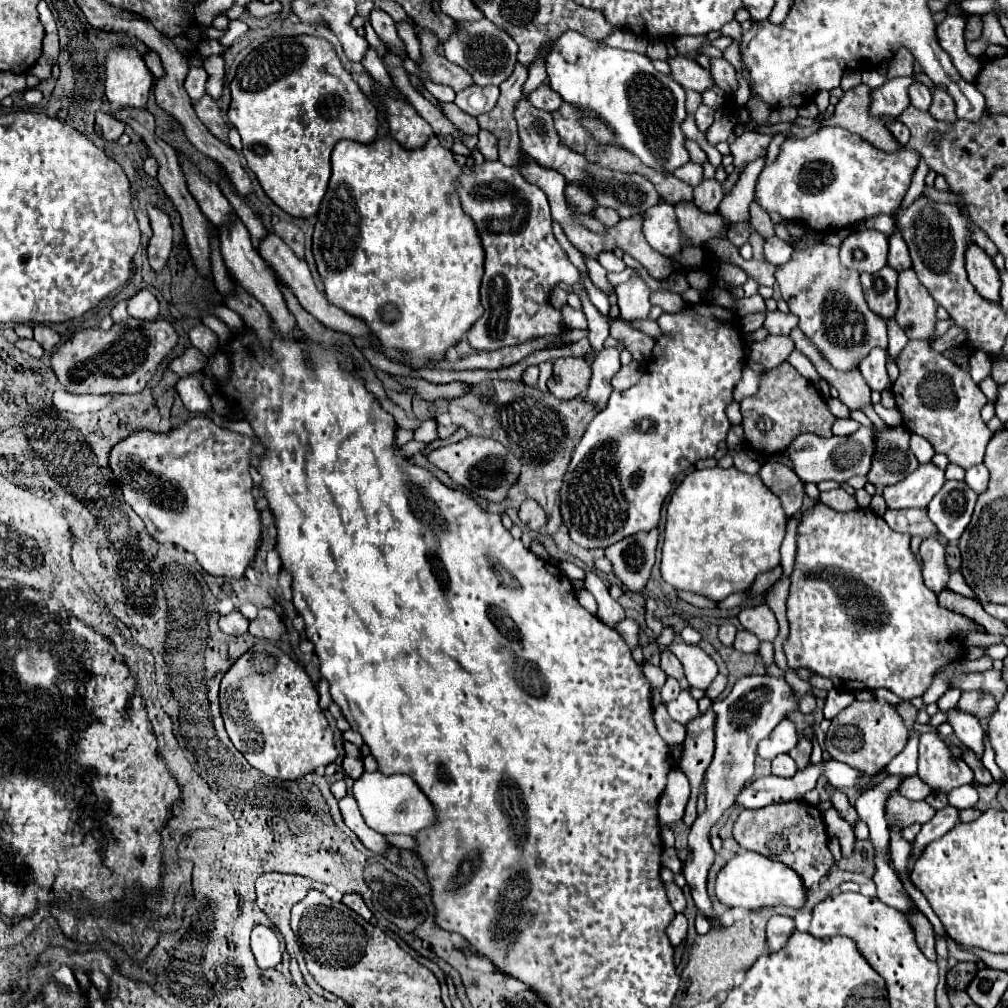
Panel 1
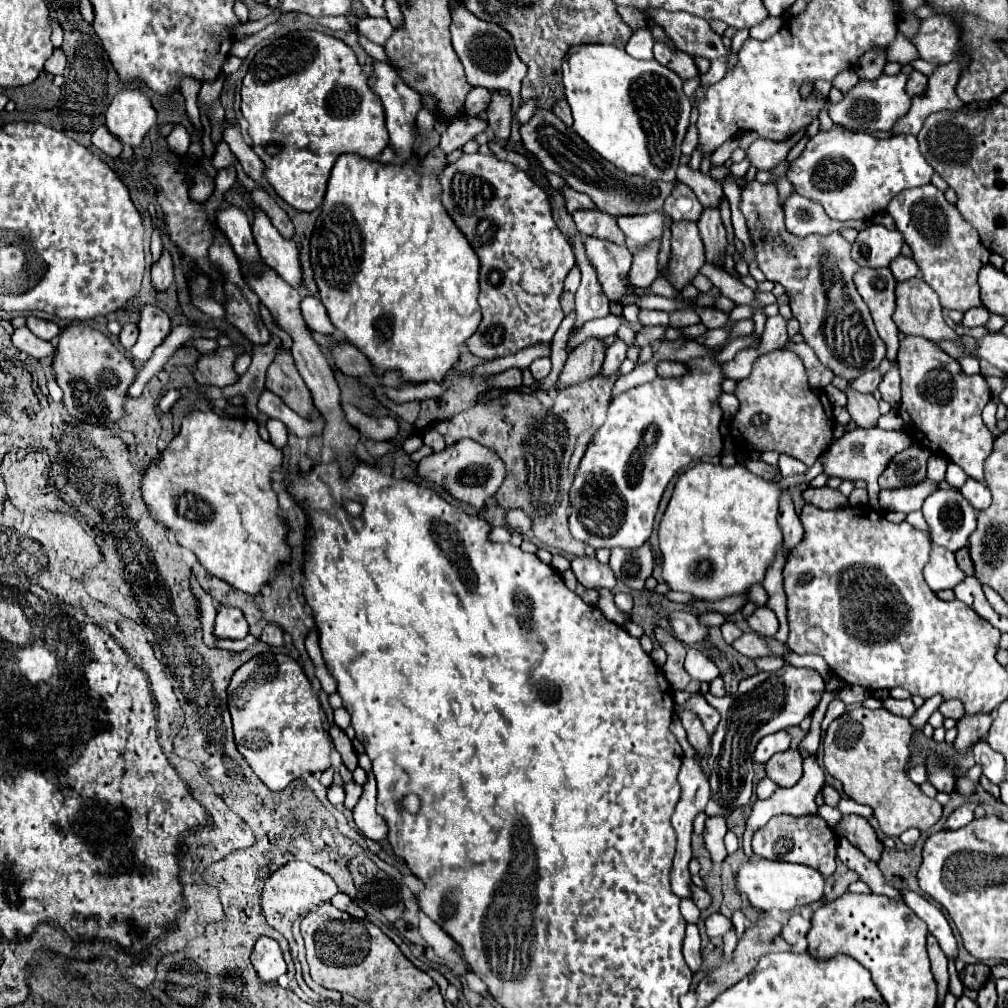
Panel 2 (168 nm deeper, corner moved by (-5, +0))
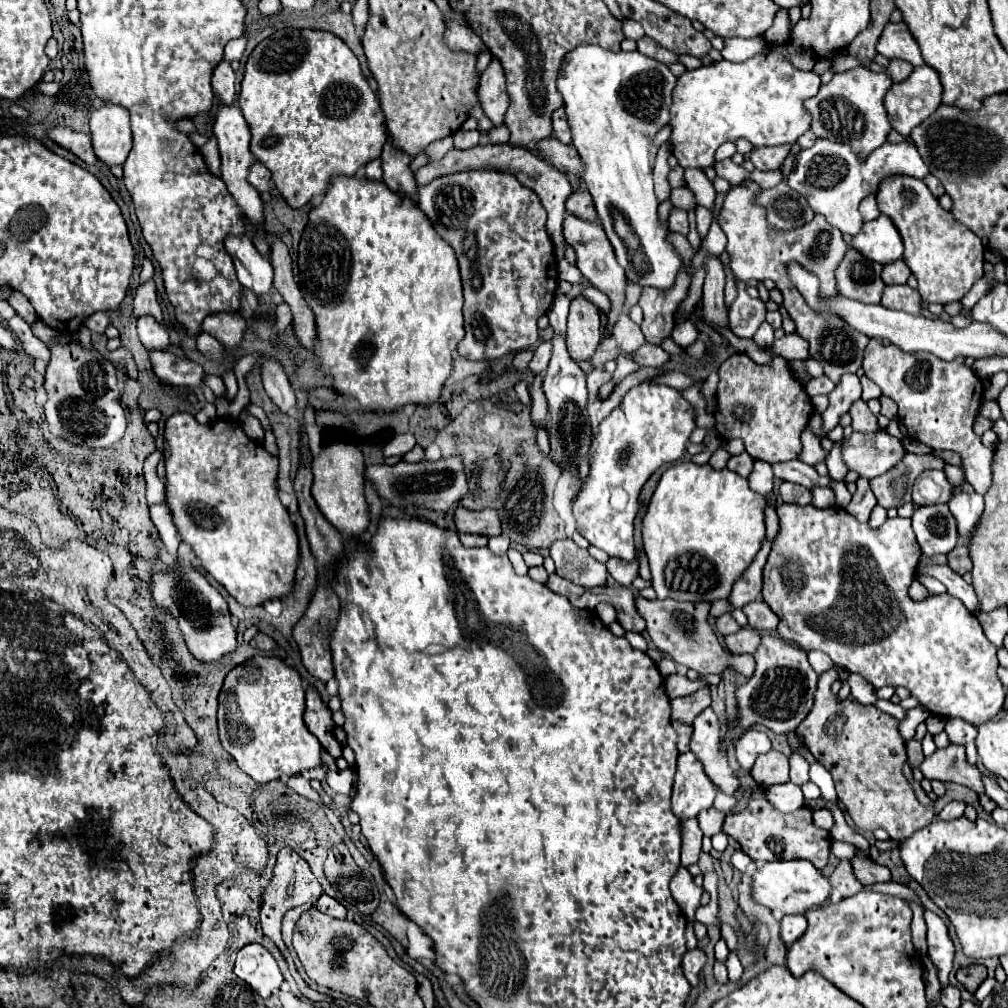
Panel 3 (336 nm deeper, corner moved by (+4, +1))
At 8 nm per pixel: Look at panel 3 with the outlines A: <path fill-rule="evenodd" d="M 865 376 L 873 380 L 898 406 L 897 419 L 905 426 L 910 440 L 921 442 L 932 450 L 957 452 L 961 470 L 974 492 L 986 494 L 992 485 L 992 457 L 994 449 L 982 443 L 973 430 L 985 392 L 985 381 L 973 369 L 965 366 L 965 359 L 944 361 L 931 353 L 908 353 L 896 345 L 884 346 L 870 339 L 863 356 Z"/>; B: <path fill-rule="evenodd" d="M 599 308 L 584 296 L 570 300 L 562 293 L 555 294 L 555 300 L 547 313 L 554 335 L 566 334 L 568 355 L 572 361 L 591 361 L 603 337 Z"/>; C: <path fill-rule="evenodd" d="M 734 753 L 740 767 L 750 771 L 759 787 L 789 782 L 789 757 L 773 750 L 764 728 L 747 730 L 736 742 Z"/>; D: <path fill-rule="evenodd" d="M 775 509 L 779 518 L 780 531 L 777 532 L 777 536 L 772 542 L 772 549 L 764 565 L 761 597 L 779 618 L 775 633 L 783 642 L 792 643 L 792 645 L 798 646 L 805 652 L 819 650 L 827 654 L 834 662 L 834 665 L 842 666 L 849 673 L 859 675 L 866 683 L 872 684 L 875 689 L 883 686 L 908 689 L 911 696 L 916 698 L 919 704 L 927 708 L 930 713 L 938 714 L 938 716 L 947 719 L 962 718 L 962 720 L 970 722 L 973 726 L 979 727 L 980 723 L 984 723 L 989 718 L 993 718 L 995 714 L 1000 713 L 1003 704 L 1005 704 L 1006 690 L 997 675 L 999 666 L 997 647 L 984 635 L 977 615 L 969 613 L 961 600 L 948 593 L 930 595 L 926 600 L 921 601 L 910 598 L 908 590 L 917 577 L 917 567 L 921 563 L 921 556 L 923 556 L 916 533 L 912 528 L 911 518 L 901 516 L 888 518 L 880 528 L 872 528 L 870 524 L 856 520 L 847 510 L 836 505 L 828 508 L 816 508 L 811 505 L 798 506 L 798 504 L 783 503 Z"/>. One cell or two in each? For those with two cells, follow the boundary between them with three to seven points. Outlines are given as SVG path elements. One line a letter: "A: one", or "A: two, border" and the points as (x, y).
A: one
B: two, border (571, 300), (566, 317), (566, 333)
C: two, border (772, 750), (770, 749), (762, 753), (753, 762), (750, 770)
D: one

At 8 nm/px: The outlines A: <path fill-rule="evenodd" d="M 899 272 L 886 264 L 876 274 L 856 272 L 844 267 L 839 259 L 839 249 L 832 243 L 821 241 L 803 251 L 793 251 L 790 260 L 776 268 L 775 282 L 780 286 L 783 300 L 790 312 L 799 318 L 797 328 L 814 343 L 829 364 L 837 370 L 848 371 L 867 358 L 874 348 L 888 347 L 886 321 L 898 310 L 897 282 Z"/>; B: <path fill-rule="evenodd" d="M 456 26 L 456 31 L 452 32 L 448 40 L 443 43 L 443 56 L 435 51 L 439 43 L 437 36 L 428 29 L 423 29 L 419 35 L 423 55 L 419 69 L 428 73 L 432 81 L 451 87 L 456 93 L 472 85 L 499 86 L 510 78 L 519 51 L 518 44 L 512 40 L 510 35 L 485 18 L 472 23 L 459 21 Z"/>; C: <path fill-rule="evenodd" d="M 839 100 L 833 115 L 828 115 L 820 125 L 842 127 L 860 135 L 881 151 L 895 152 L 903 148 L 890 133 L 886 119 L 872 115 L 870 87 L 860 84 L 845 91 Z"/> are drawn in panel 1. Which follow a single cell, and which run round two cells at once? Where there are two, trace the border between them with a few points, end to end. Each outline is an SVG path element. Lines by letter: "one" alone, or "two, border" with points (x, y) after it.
A: two, border (859, 274), (858, 279), (863, 297), (867, 304), (885, 321)
B: two, border (443, 56), (460, 66), (475, 84)
C: one

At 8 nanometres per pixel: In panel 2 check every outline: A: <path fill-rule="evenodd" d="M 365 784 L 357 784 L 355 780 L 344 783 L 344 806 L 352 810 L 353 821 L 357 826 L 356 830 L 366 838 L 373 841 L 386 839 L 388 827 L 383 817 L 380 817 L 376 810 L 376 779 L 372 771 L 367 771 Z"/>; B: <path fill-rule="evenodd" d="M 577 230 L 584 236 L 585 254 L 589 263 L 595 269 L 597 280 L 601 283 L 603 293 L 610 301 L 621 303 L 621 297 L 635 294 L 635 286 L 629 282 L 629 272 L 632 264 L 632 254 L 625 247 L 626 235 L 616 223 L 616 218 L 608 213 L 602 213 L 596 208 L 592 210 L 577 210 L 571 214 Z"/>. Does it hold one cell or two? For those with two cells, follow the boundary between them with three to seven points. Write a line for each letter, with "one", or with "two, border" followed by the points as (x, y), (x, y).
A: two, border (362, 786), (362, 792), (352, 810)
B: two, border (584, 236), (593, 235), (624, 244)

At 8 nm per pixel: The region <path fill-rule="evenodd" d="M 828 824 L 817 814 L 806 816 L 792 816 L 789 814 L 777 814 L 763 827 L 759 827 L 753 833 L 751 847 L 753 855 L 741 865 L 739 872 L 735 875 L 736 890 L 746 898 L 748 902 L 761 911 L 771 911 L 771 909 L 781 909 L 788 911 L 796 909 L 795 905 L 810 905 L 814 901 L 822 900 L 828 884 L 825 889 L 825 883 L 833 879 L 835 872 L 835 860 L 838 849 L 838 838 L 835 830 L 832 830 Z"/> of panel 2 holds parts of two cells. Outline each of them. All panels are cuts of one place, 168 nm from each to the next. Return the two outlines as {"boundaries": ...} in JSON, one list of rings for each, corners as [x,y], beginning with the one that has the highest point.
{"boundaries":[[[[777,814],[753,833],[751,840],[753,854],[767,860],[803,864],[820,871],[824,878],[831,880],[836,869],[839,836],[827,825],[817,814],[806,816]]],[[[755,854],[748,861],[743,862],[735,878],[736,890],[748,900],[754,909],[761,911],[781,909],[781,911],[791,913],[791,909],[796,909],[795,905],[810,905],[814,901],[822,900],[828,887],[827,884],[823,889],[828,880],[820,871],[812,867],[758,858]]]]}

